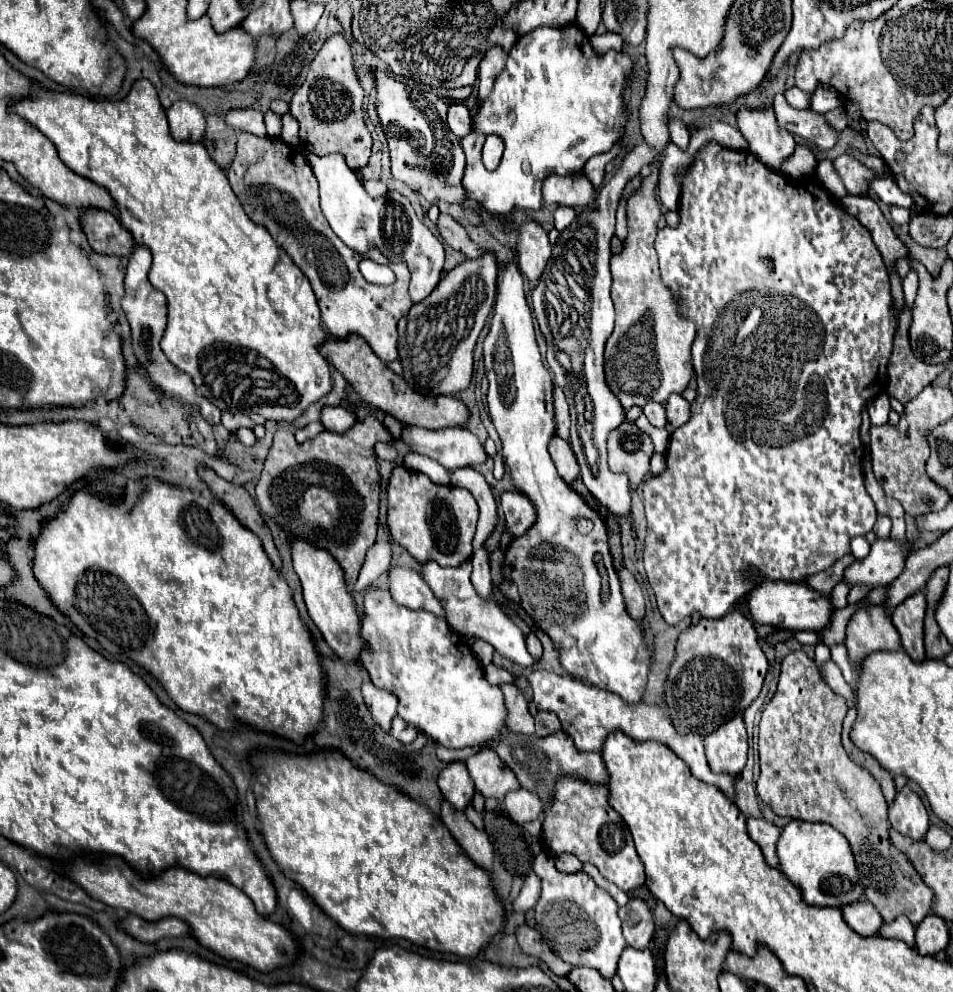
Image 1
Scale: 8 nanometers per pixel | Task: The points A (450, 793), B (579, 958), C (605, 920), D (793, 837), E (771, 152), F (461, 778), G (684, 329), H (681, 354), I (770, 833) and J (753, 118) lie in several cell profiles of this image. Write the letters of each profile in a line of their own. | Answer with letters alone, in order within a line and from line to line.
A F
B C
D
E J
G H
I

